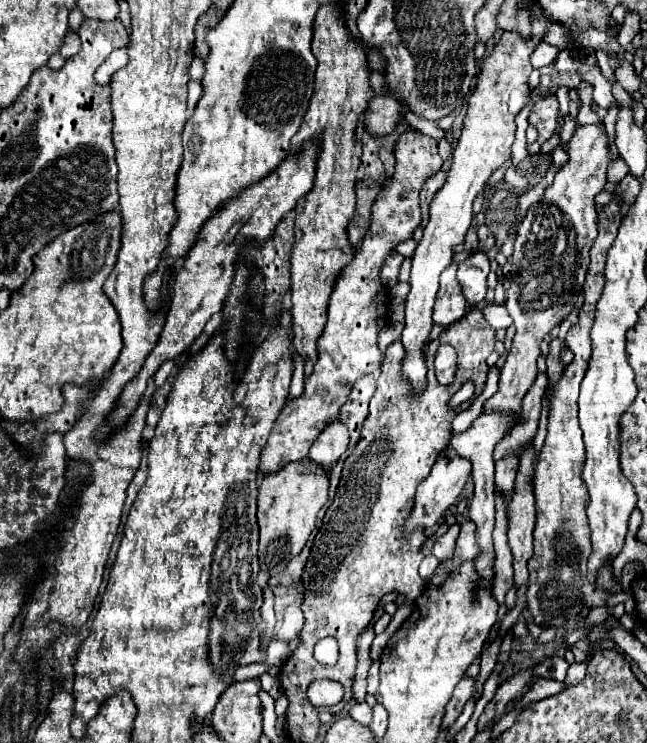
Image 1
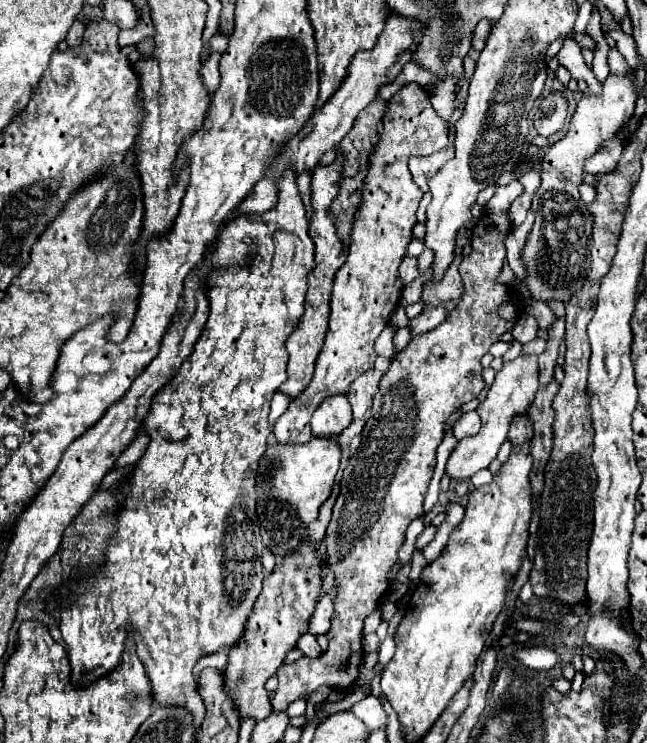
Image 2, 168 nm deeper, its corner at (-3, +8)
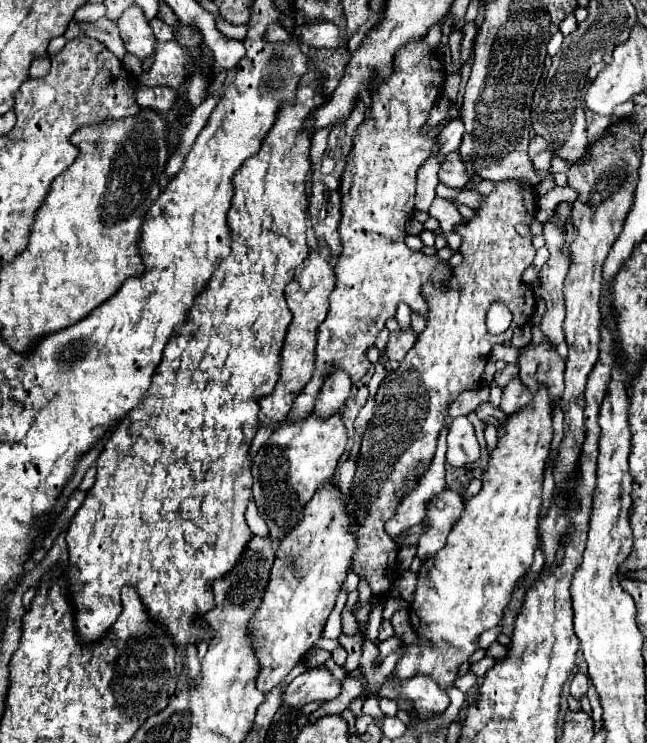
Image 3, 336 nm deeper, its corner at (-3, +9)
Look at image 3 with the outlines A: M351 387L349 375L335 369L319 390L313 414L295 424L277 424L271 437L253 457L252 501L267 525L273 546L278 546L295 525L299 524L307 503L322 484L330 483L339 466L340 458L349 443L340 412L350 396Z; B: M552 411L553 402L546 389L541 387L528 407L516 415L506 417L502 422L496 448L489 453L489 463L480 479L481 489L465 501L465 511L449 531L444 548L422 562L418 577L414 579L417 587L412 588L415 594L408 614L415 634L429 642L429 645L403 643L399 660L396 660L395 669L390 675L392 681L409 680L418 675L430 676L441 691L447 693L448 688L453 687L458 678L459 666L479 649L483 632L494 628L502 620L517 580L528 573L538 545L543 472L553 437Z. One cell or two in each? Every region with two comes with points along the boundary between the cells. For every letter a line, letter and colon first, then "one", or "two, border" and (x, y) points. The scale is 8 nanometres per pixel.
A: two, border (312, 414), (321, 419), (330, 418), (334, 414), (339, 415)
B: one

